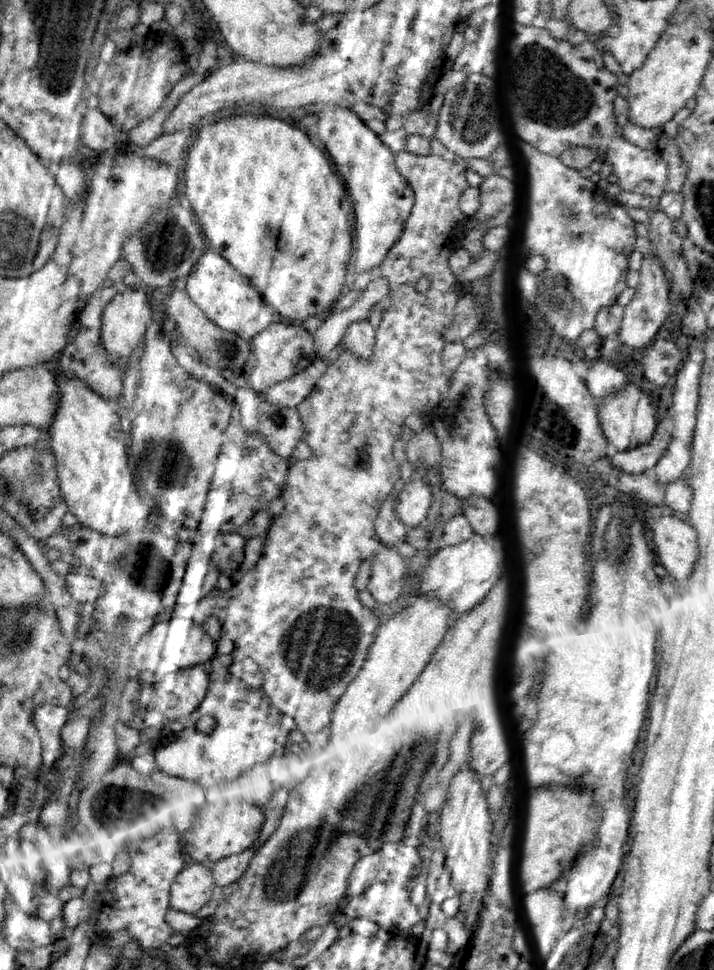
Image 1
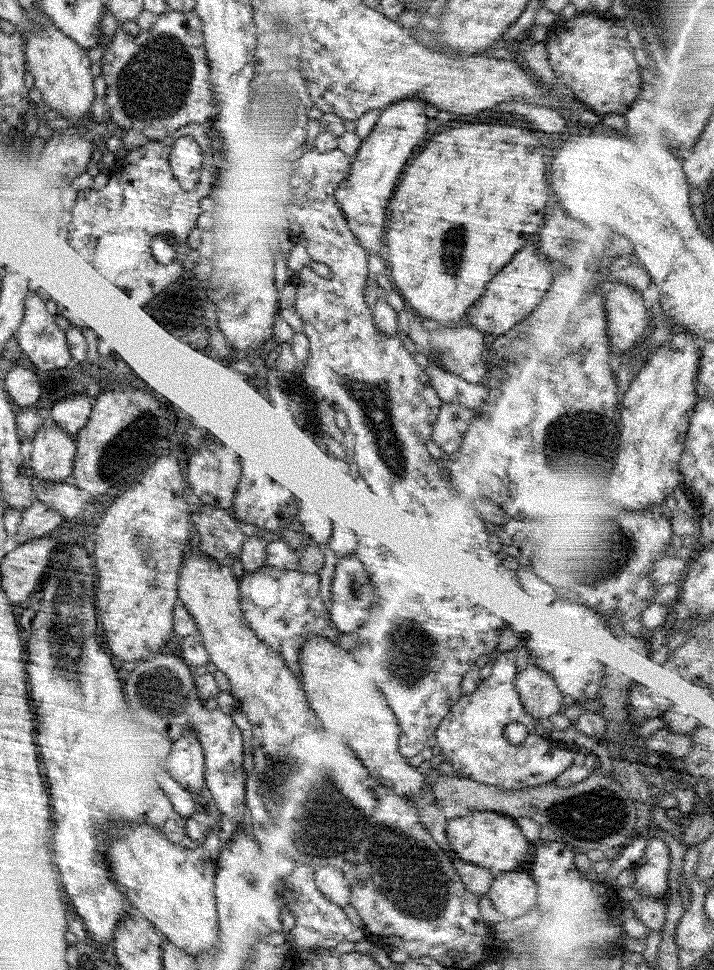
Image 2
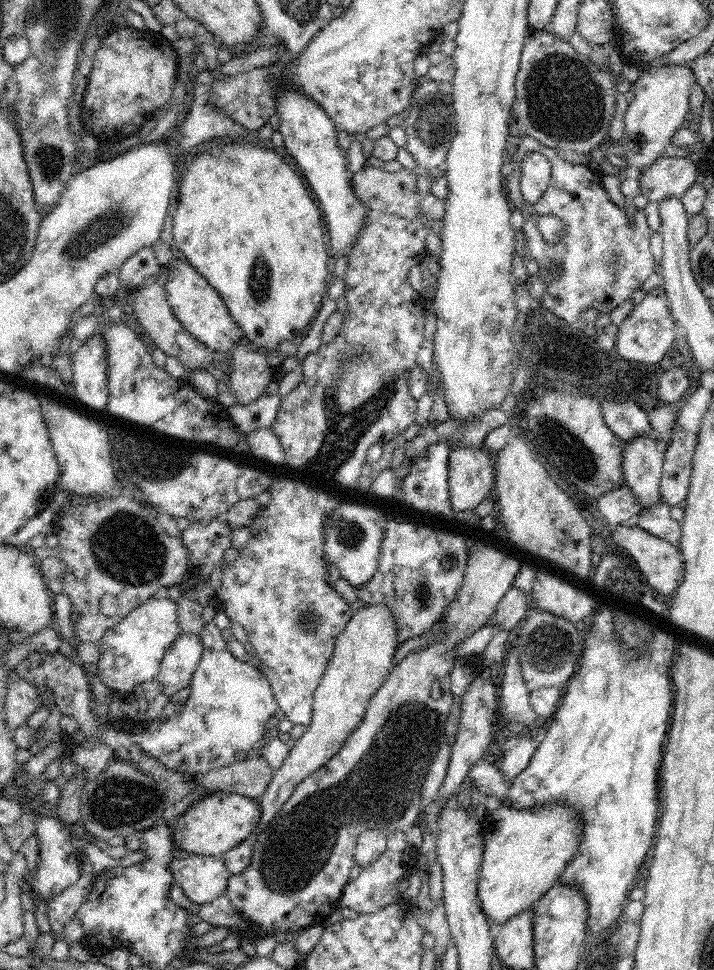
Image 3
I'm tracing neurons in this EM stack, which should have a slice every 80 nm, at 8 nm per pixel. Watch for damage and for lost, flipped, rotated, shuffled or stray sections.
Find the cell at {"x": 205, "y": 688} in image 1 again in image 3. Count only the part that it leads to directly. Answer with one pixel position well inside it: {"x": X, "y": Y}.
{"x": 181, "y": 659}

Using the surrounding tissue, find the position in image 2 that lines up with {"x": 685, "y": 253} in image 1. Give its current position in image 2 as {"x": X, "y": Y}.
{"x": 0, "y": 281}

